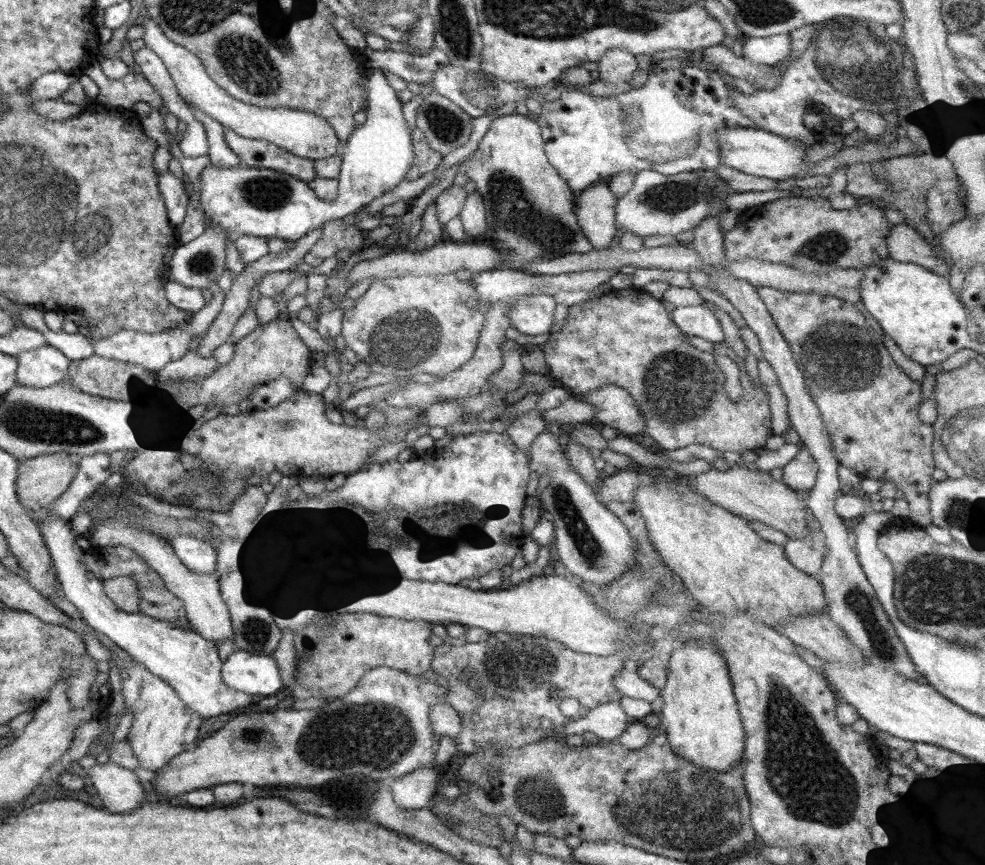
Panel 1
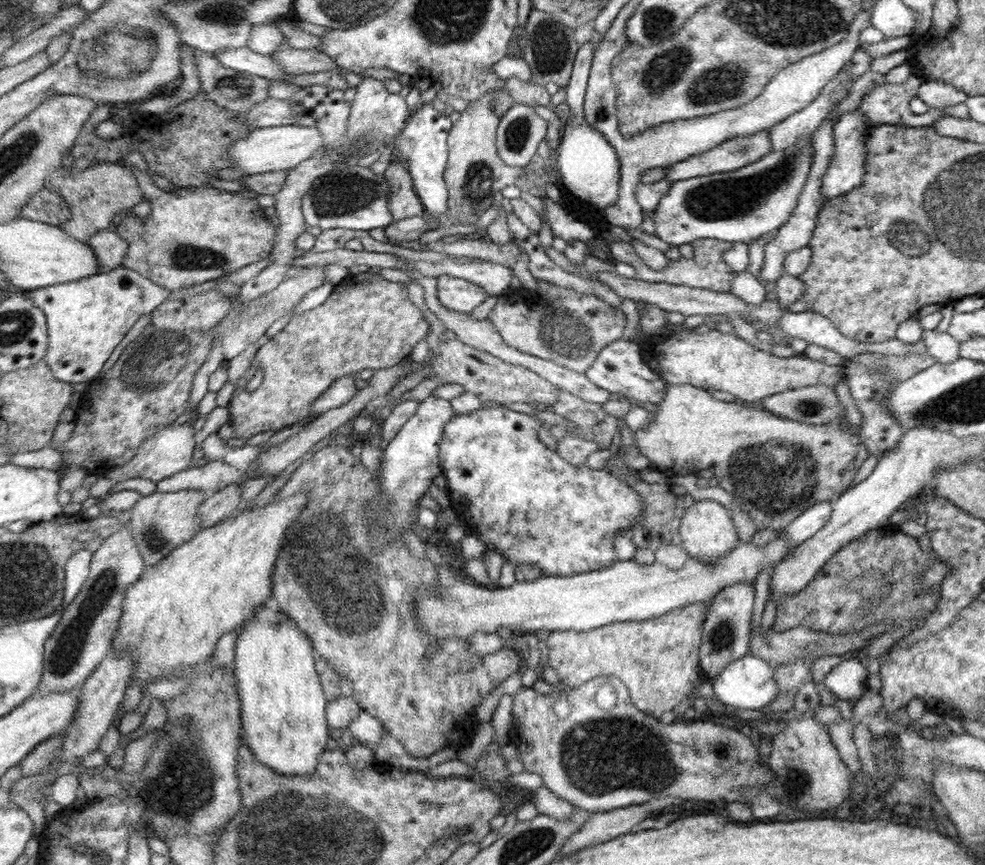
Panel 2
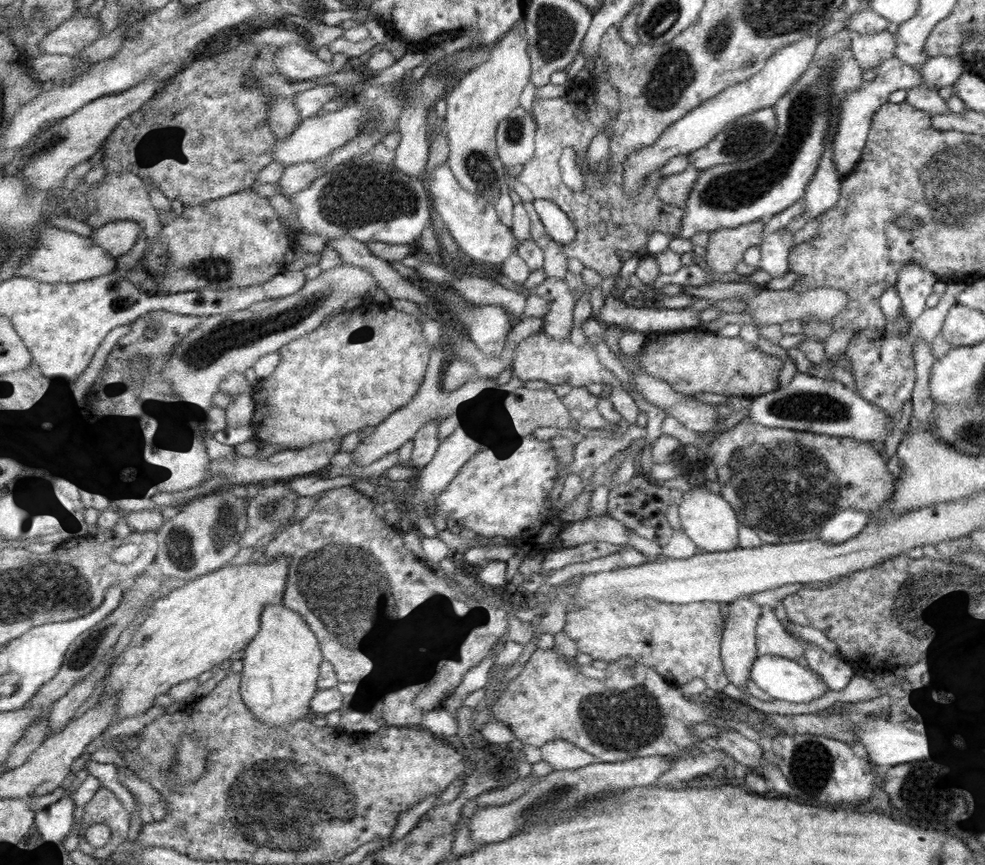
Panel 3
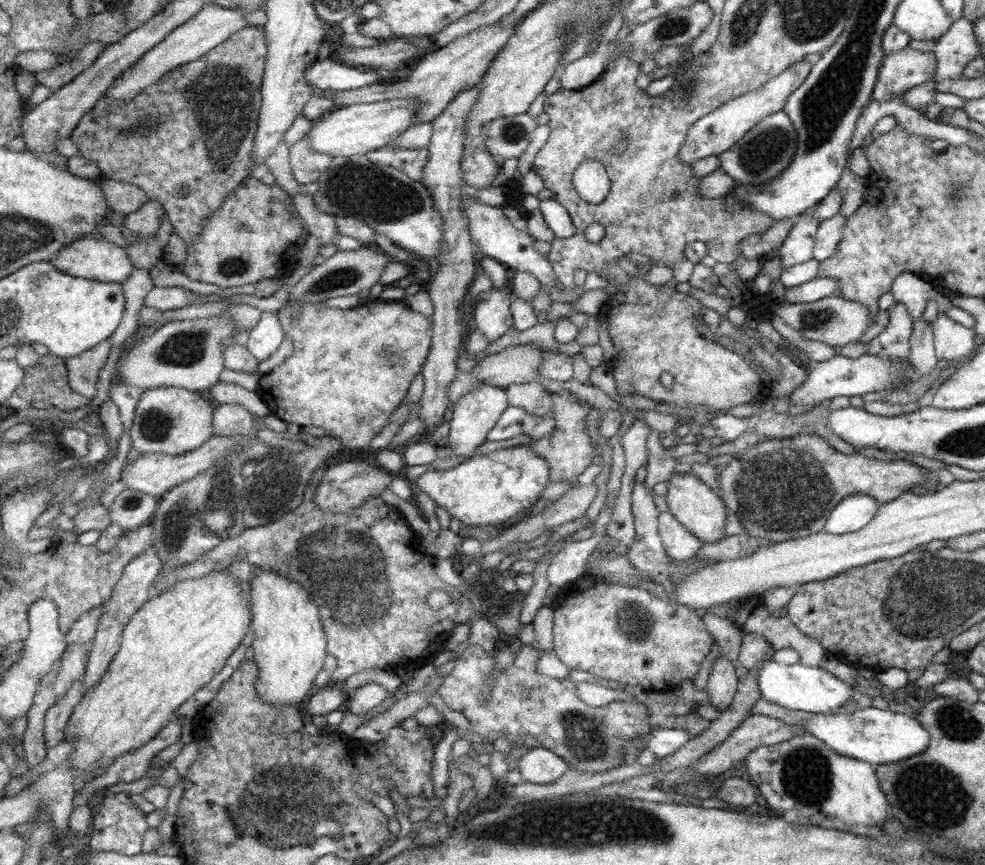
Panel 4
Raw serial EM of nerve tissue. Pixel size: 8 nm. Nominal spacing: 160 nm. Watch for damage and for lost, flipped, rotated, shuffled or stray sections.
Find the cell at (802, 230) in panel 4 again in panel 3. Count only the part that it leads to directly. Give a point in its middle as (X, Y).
(775, 248)

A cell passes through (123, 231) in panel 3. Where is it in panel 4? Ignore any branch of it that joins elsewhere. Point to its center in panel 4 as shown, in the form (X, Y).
(145, 224)

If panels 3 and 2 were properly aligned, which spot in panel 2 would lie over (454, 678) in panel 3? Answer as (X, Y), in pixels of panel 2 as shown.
(451, 697)

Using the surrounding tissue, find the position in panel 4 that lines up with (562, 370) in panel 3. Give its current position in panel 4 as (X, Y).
(562, 365)

